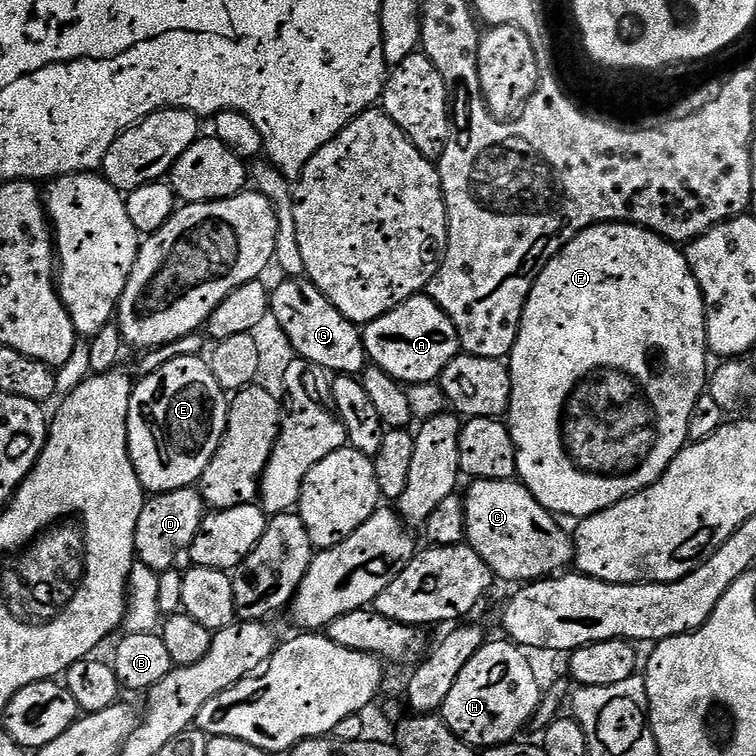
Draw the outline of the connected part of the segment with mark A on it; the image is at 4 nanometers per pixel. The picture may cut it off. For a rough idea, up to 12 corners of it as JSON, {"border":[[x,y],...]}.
{"border":[[427,294],[363,325],[369,361],[404,386],[462,352]]}

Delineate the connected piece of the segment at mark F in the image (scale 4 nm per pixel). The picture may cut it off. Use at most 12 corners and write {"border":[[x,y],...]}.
{"border":[[595,224],[510,357],[516,470],[593,516],[664,476],[710,380],[687,255]]}

